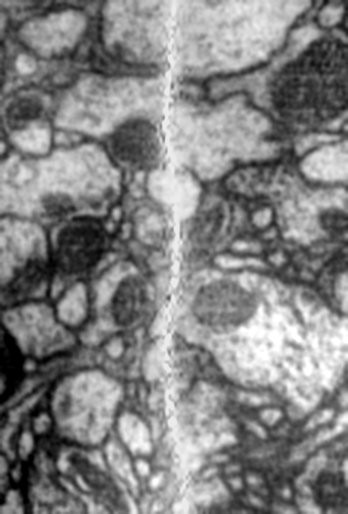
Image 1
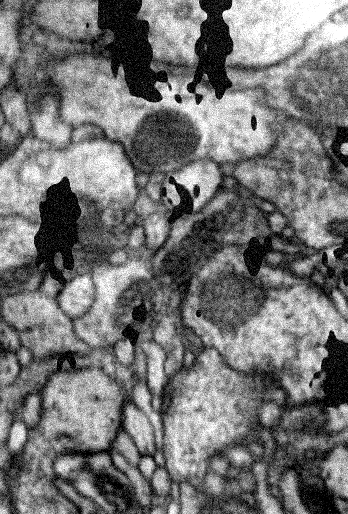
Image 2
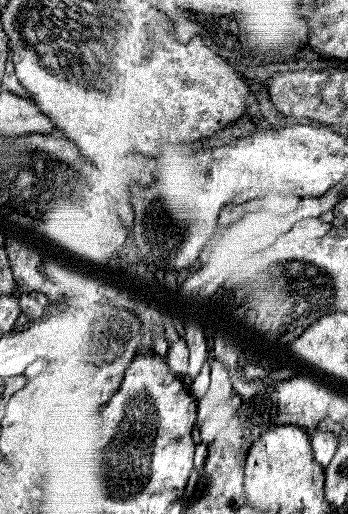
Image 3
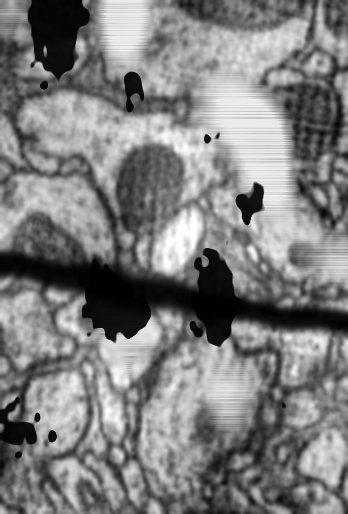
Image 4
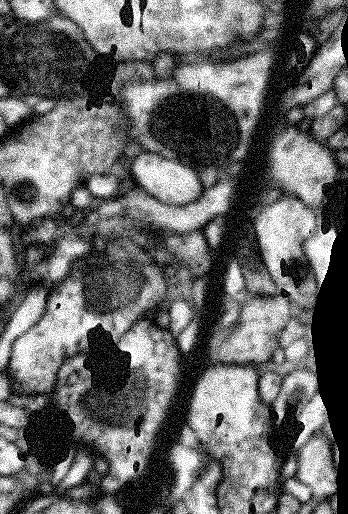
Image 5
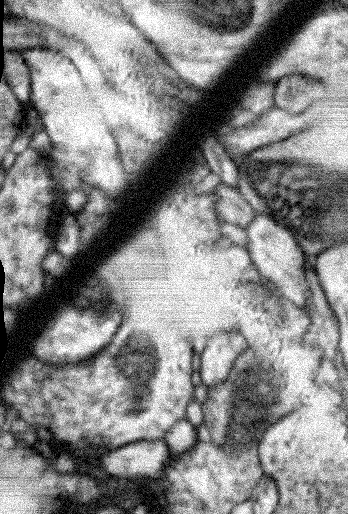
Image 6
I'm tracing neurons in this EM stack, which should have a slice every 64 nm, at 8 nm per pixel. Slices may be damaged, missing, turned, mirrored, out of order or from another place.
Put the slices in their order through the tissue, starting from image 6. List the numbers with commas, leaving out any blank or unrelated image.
6, 3, 5, 4, 2, 1

